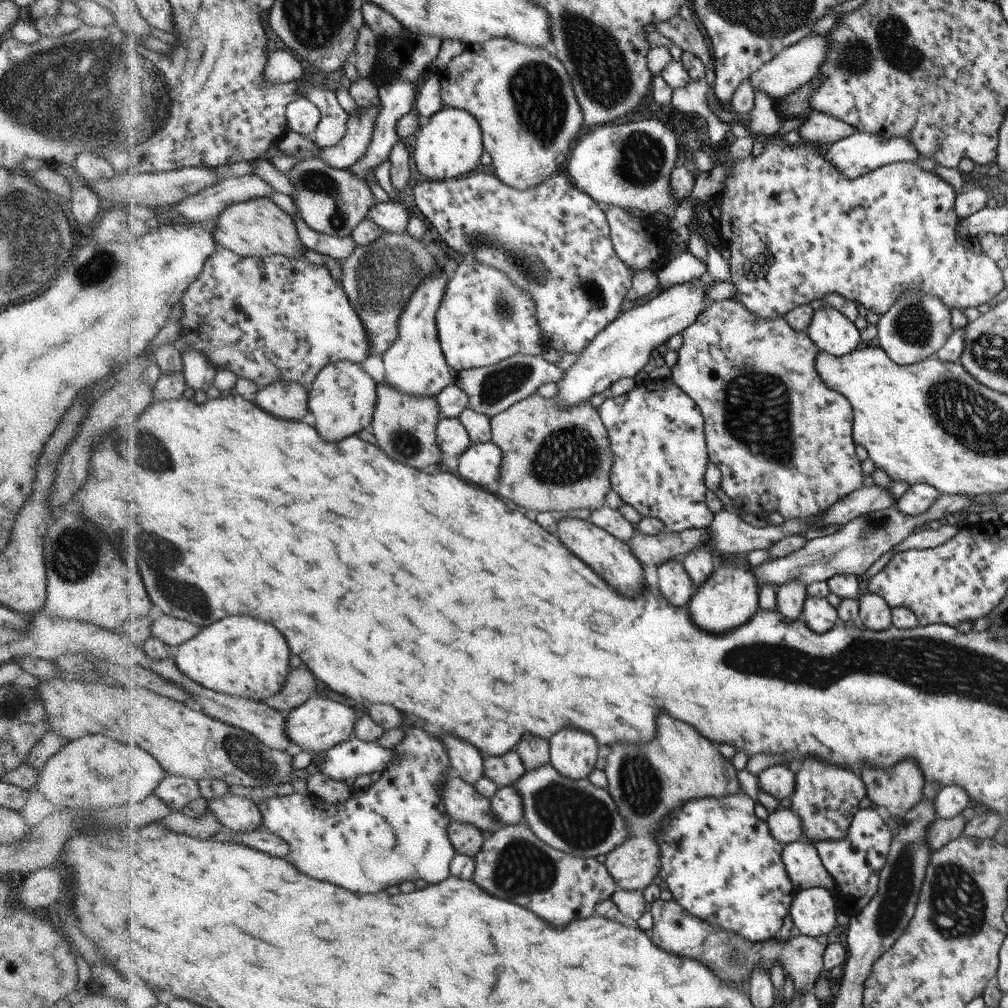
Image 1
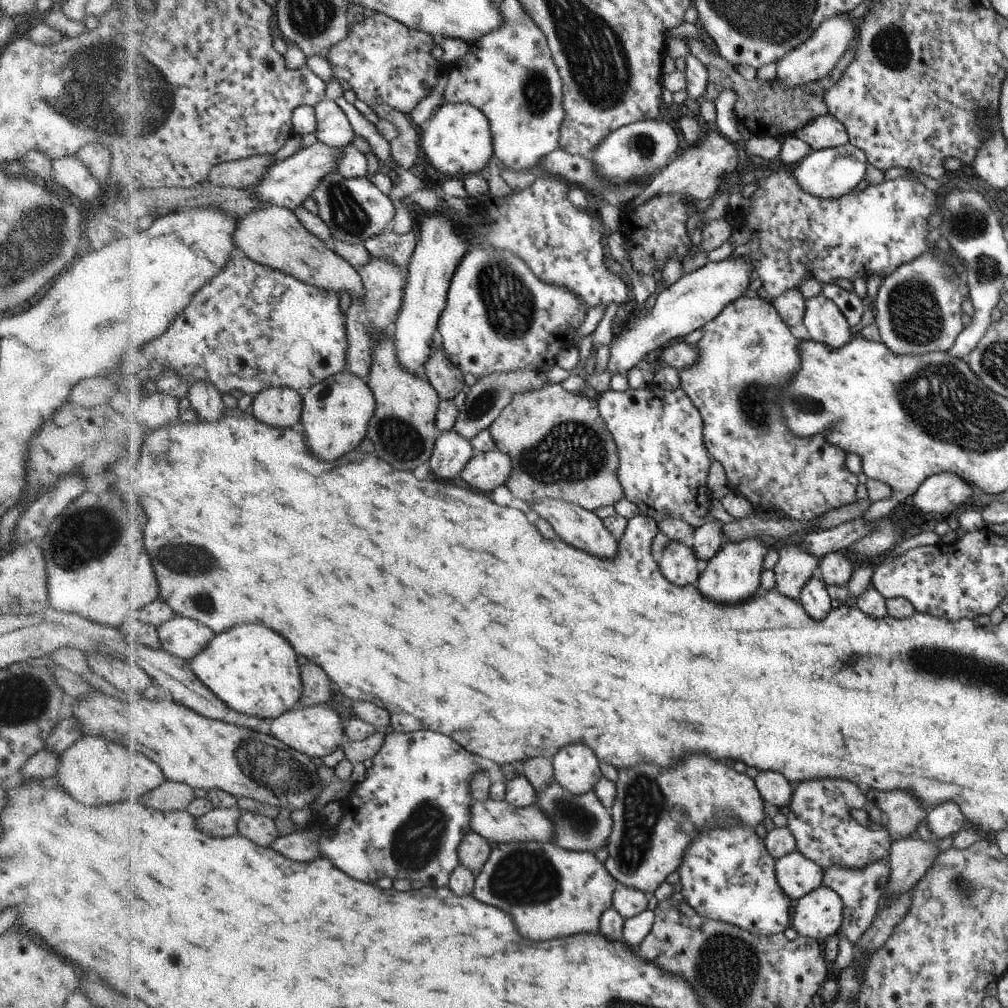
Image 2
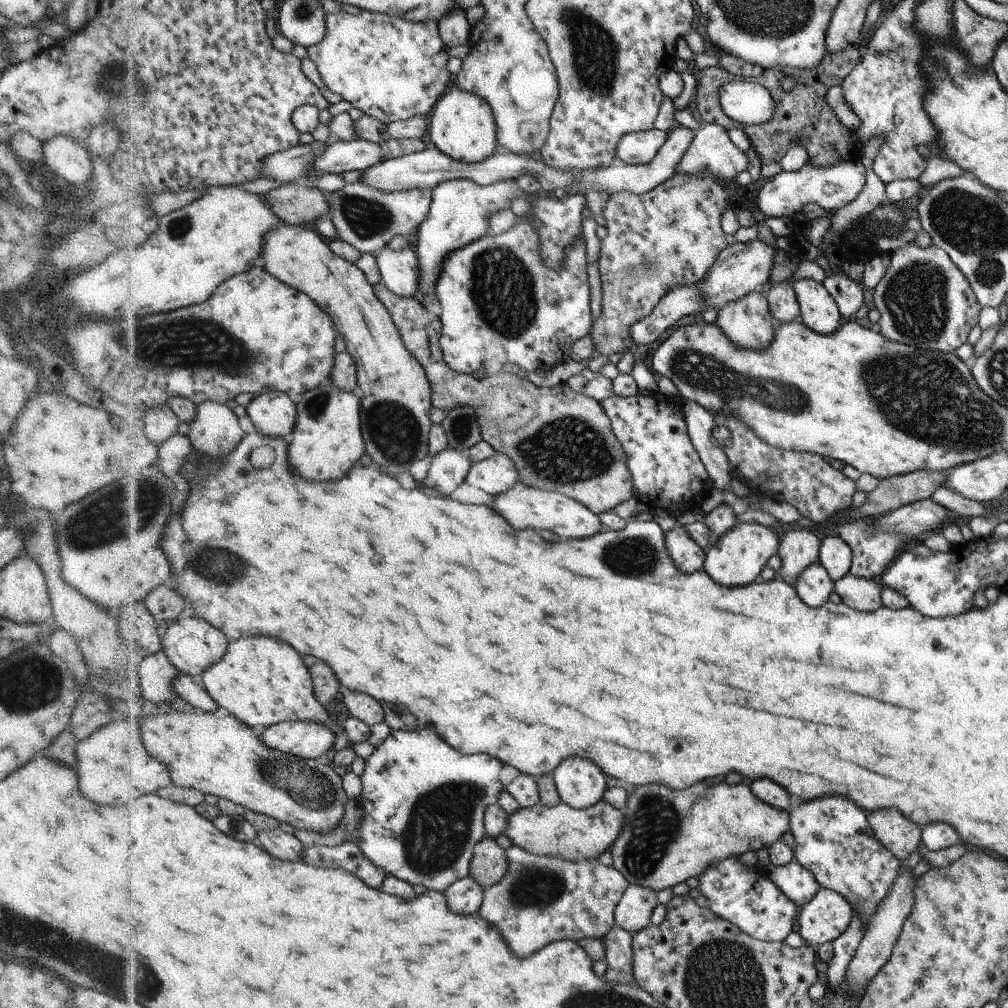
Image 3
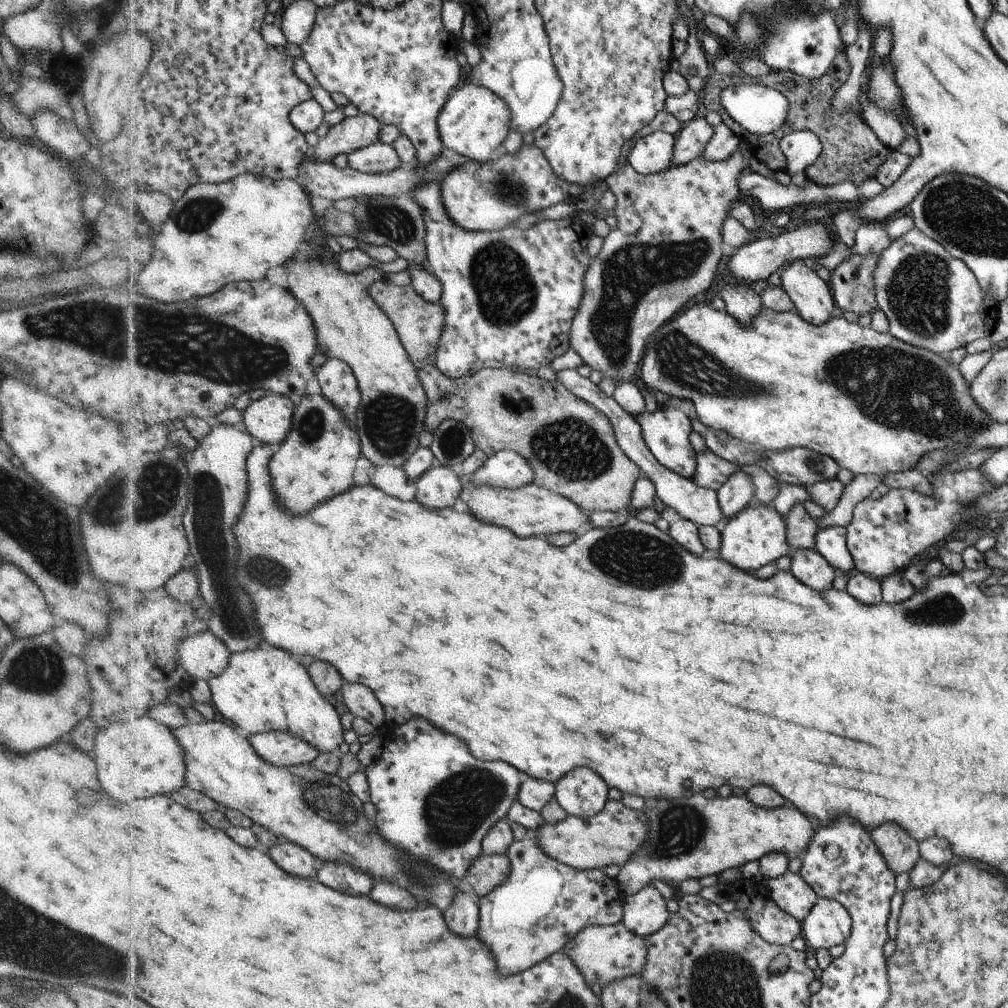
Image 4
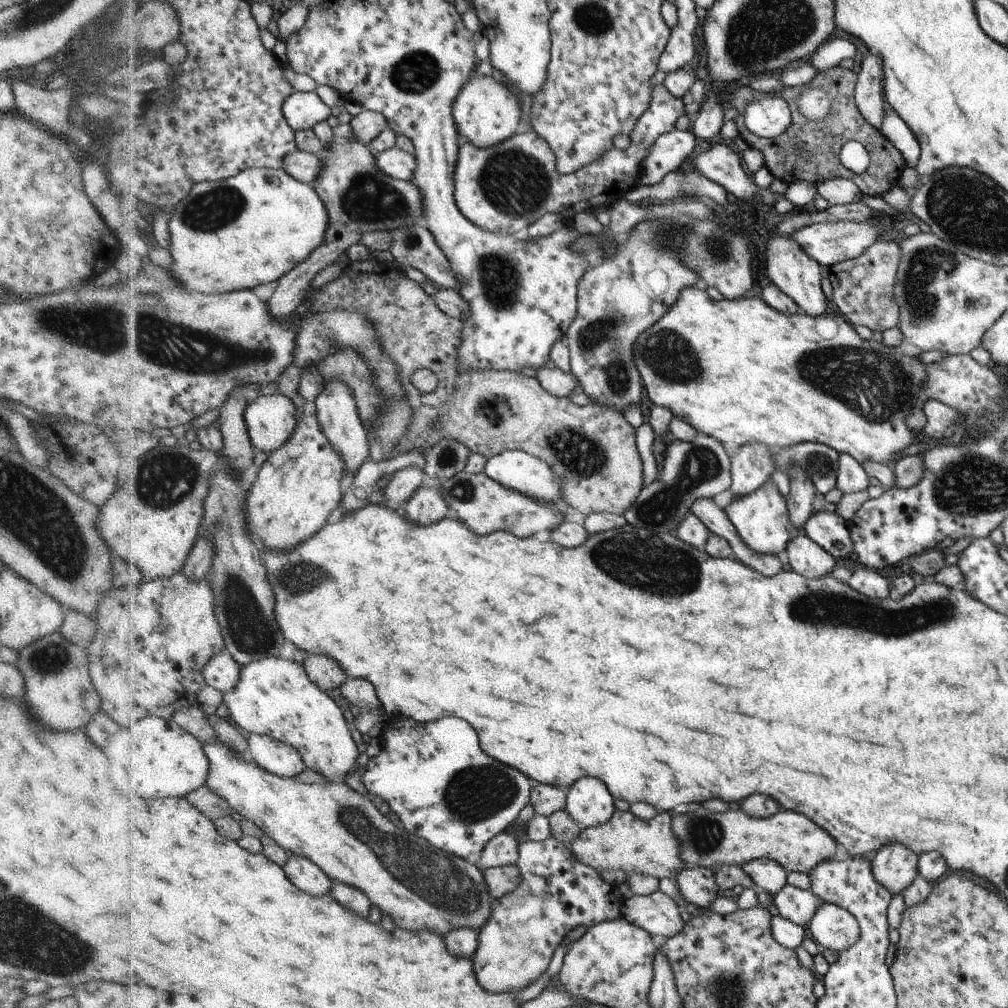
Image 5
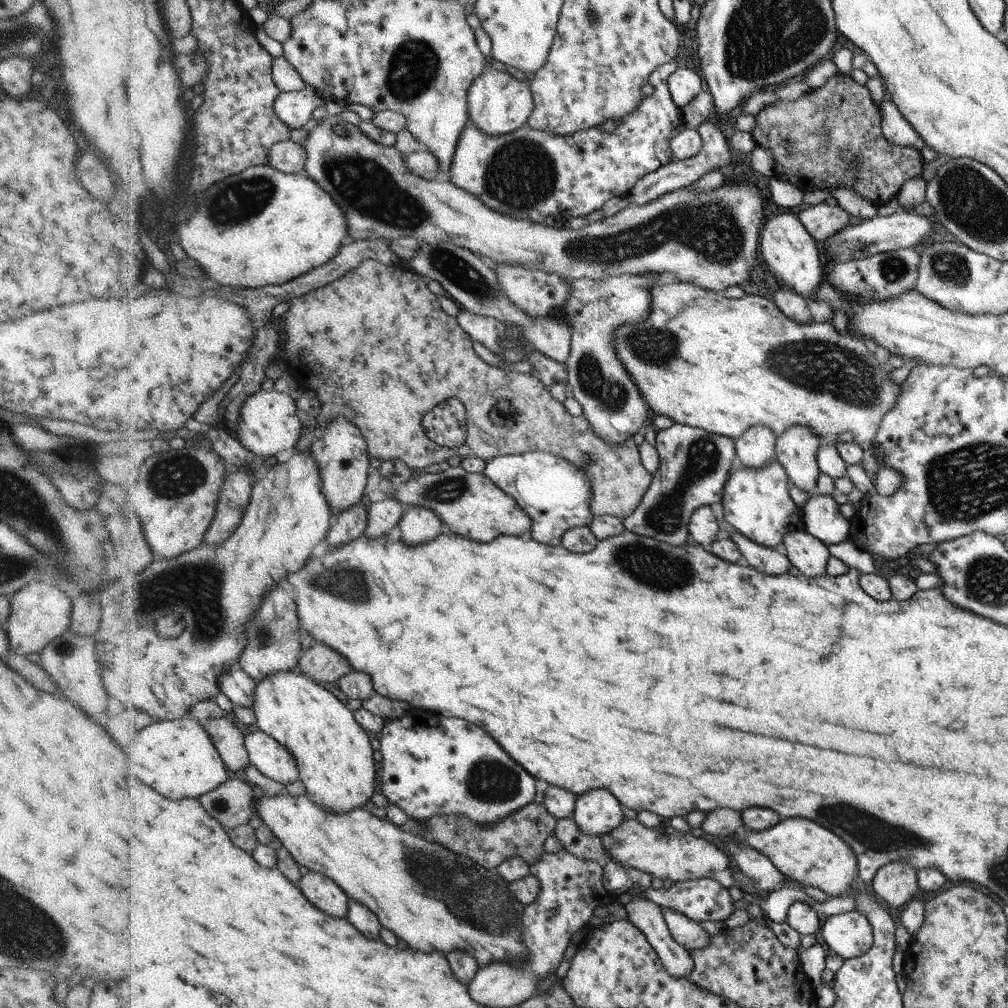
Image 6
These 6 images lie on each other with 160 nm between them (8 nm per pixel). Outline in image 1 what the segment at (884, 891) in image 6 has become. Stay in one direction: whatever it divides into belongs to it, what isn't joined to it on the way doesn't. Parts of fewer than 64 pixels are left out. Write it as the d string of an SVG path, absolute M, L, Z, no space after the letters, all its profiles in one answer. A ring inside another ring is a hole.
M912 760L898 764L894 772L866 768L866 772L861 772L860 777L870 794L868 798L872 805L886 808L888 814L898 821L923 800L922 790L926 782Z

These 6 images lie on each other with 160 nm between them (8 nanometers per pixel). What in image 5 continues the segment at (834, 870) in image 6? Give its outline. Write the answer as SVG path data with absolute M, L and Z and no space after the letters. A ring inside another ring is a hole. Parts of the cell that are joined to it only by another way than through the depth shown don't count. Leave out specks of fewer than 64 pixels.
M690 804L686 814L672 816L673 831L681 842L682 858L686 866L706 867L730 864L742 866L754 859L770 859L781 864L785 871L809 875L822 863L838 858L842 850L826 829L816 826L810 818L796 812L778 812L778 816L756 818L728 810L716 814L700 804Z

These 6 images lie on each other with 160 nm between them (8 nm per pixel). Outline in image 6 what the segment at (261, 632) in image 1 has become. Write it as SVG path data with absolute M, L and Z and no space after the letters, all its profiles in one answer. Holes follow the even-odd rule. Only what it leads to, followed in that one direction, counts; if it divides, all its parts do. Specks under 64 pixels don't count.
M302 670L278 673L258 684L257 703L252 709L256 714L256 725L260 730L275 736L297 757L301 780L306 783L308 796L329 813L349 813L366 806L376 792L376 762L370 732L357 719L356 712Z

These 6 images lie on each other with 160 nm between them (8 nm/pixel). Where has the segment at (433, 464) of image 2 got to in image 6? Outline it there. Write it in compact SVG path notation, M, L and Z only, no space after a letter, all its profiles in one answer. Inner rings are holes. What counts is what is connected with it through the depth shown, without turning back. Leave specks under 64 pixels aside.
M410 507L399 520L400 540L408 546L420 546L436 540L442 530L443 522L431 510Z

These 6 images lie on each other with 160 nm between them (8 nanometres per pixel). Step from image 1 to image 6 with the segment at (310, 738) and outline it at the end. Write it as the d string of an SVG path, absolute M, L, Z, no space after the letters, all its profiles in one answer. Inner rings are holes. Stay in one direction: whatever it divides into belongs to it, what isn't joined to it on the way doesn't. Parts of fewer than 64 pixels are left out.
M254 730L247 736L247 747L253 764L268 778L287 786L301 780L297 757L275 736Z

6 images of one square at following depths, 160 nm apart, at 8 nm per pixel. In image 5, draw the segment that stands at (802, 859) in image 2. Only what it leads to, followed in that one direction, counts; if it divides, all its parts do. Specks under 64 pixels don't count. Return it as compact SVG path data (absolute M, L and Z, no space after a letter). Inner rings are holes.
M788 884L772 898L774 906L778 908L782 917L804 928L808 926L817 911L812 892Z

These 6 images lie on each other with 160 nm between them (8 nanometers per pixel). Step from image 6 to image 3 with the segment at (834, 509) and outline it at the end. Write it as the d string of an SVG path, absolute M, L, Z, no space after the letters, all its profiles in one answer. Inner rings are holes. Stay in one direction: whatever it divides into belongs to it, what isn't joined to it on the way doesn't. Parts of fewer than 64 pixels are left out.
M838 534L821 537L820 562L834 583L852 571L853 549Z

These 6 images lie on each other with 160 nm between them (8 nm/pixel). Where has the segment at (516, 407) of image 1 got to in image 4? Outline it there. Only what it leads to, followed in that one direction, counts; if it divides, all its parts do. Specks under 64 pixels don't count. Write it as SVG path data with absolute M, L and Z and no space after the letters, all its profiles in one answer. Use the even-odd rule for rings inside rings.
M382 277L376 279L369 290L378 308L393 321L397 335L417 369L428 400L425 412L428 432L434 434L448 418L460 421L470 429L477 449L489 457L501 449L515 450L529 460L535 472L534 483L561 493L584 512L618 512L629 508L636 481L643 473L620 447L614 424L601 409L574 396L560 380L548 382L506 367L481 369L471 376L458 378L446 376L437 364L447 318L442 304L424 300L412 285L394 285ZM522 396L534 396L534 400L522 404ZM514 410L518 412L518 420L514 420L512 428L510 416Z

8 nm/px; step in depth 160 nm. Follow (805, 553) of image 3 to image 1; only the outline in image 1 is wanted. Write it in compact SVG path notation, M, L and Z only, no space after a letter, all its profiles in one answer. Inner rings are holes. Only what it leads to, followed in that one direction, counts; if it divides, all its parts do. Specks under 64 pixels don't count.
M794 579L777 586L777 609L788 621L800 619L804 610L805 598L808 596L807 588L801 580Z

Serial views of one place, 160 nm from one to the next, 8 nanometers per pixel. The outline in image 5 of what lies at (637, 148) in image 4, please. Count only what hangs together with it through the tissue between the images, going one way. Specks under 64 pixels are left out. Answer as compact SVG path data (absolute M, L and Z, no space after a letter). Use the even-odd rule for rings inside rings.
M691 130L672 132L660 136L649 156L641 164L639 184L655 185L669 172L680 169L680 165L694 152L696 137Z

